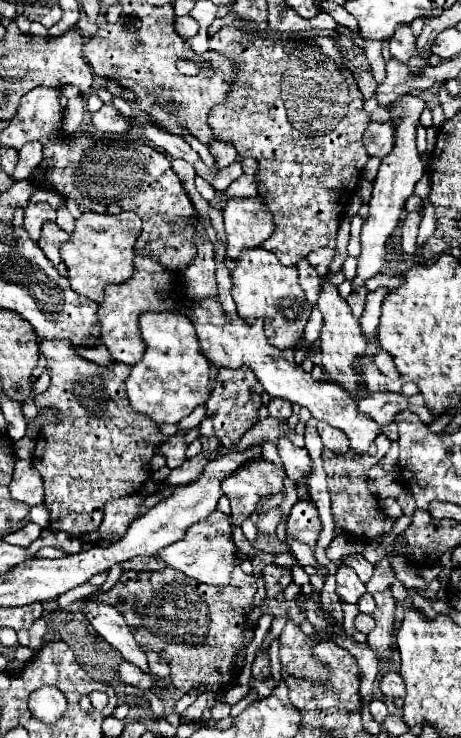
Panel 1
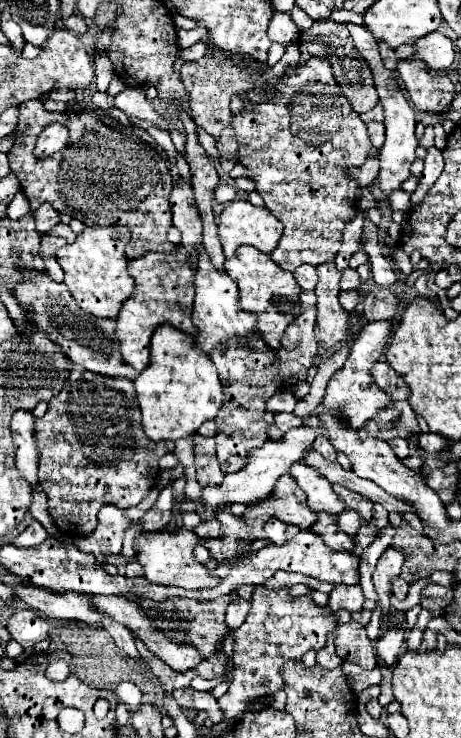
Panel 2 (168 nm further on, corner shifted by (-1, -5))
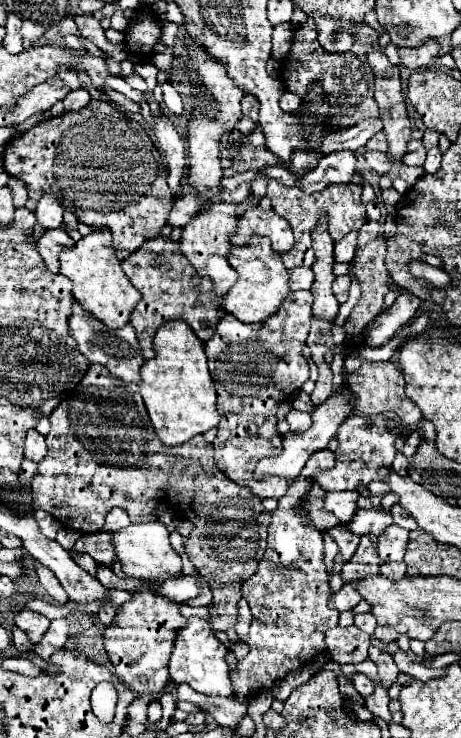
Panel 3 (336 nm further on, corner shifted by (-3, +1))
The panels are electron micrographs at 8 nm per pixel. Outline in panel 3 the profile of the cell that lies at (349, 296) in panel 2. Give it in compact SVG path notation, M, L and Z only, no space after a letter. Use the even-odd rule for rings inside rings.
M341 275L333 281L333 293L337 297L339 303L345 303L347 301L347 295L349 295L349 285L351 285L351 279L349 275Z

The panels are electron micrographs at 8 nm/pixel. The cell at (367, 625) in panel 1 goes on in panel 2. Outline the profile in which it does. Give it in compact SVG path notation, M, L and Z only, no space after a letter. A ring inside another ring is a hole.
M351 621L345 625L337 625L335 629L335 651L343 661L355 663L363 669L375 669L377 657L375 649L365 633L365 627Z

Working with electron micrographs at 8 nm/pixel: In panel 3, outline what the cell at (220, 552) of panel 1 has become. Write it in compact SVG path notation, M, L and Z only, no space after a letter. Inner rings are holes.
M161 521L149 523L131 523L127 529L121 529L113 535L117 561L121 561L125 575L139 577L139 579L155 579L155 577L169 577L175 579L181 575L183 565L179 553L169 543L169 531Z

